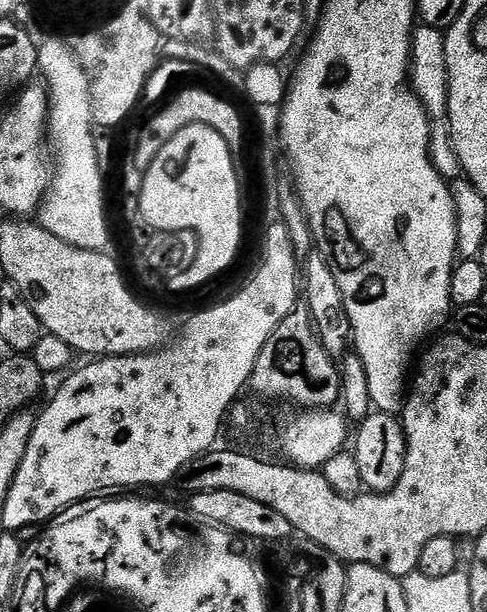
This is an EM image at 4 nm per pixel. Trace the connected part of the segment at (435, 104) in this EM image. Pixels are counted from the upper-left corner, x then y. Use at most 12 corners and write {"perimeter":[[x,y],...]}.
{"perimeter":[[445,33],[411,34],[409,86],[423,105],[431,161],[448,182],[464,176],[446,128]]}

